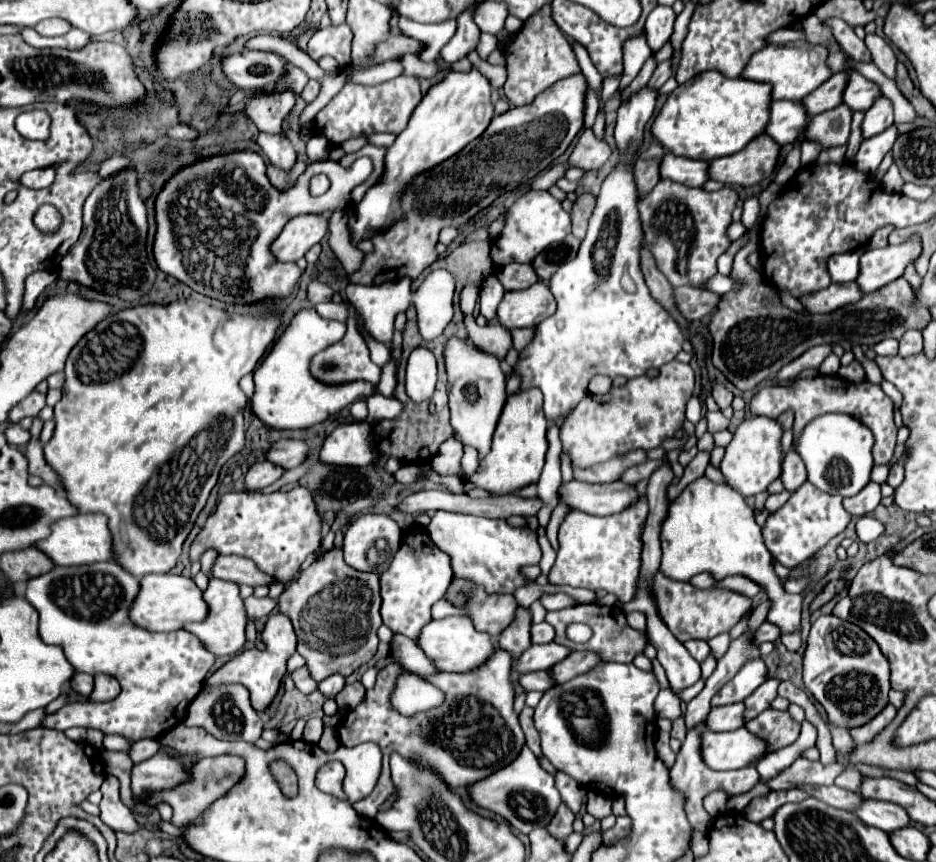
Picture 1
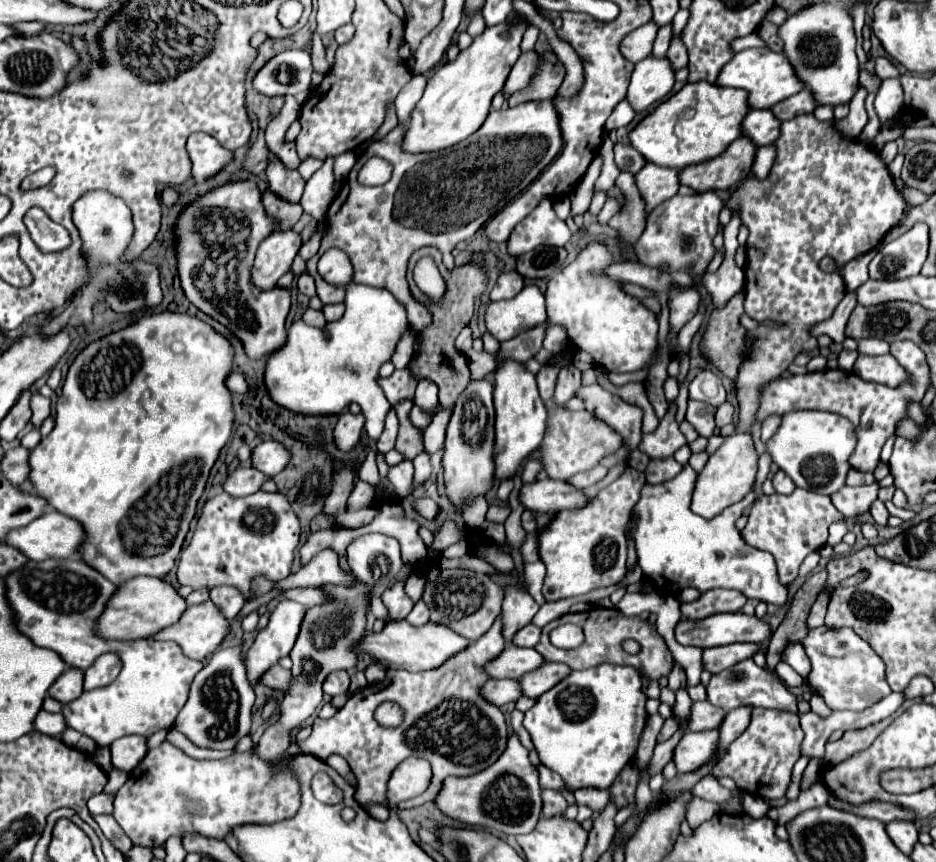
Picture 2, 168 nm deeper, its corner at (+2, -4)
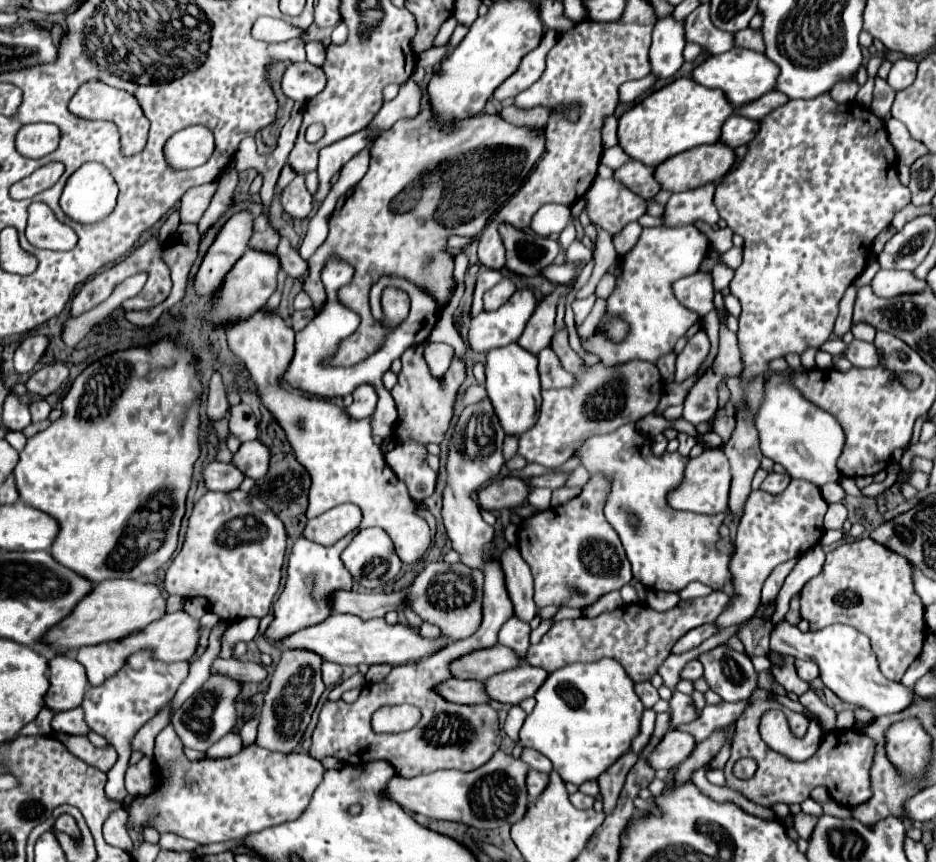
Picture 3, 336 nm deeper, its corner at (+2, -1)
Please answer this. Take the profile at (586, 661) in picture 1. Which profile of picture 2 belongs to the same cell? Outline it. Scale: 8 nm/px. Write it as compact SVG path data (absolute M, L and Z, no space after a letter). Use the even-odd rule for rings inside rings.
M556 662L554 664L542 664L534 672L528 672L526 676L522 676L518 680L518 684L522 684L522 696L536 700L538 696L542 696L550 688L554 688L570 672L572 670L566 664L556 664Z

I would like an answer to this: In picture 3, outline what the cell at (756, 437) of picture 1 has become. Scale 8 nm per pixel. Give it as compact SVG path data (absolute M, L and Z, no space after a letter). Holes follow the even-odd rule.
M722 447L708 449L700 457L690 459L682 485L670 495L670 505L674 509L692 511L692 513L706 513L706 515L724 513L724 511L728 511L730 483L732 483L732 473L730 473L730 463L728 463L724 449Z

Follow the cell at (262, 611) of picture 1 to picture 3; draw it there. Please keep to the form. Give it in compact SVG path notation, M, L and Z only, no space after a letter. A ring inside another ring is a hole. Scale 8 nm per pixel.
M246 617L246 619L238 619L234 623L230 623L228 631L224 633L224 639L222 639L222 651L220 651L220 657L228 659L230 657L230 649L238 643L238 641L252 641L258 633L258 619L256 617Z

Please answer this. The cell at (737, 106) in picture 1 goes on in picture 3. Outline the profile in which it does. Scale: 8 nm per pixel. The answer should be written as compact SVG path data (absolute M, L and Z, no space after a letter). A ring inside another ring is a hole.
M676 79L654 91L644 101L628 109L618 119L618 145L636 161L658 167L662 161L694 149L698 145L718 143L722 125L734 113L734 107L720 89L708 89L692 79Z

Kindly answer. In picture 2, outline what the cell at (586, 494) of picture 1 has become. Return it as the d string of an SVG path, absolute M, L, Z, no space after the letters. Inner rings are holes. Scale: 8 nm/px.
M534 480L530 484L522 484L520 502L526 510L532 512L560 512L560 510L576 510L588 504L584 494L564 482L558 480Z

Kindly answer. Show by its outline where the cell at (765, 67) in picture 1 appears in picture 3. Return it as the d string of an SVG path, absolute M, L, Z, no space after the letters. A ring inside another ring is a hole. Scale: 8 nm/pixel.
M734 47L722 55L710 55L706 61L702 61L692 71L694 81L698 81L704 87L722 89L726 93L728 101L736 109L774 91L776 83L778 83L778 75L780 75L780 69L778 69L778 65L774 65L774 61L770 61L764 53L758 53L754 49L744 49L744 47Z

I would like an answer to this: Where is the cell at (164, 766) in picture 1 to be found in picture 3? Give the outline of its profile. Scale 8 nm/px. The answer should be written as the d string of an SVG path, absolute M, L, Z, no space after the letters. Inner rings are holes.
M164 727L156 737L154 747L154 769L156 769L156 789L148 795L134 797L132 801L124 803L124 809L128 813L126 827L138 835L144 833L144 829L152 827L158 833L174 833L178 837L196 841L200 845L206 843L224 843L232 839L244 839L248 833L262 831L266 827L274 827L286 821L294 821L310 803L312 793L316 785L322 781L324 767L320 761L314 761L304 751L292 751L292 753L274 753L258 747L256 743L244 747L240 753L226 757L226 759L200 759L190 761L184 755L184 747L180 737L176 735L174 727ZM188 763L188 771L186 771ZM162 771L170 773L168 779L162 779Z

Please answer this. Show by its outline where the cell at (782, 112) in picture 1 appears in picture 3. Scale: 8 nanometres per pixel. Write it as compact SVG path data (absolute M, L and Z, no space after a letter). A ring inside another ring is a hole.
M734 113L726 121L726 125L722 127L722 139L720 141L728 143L730 147L740 147L740 145L750 143L758 135L758 129L760 129L758 121Z

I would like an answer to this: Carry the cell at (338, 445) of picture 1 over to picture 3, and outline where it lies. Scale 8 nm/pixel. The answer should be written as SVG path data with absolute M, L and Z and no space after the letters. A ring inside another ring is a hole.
M360 385L354 393L354 403L346 409L350 413L350 417L354 421L360 421L360 419L366 419L366 417L372 417L374 411L376 411L376 393L374 393L374 387L370 385Z

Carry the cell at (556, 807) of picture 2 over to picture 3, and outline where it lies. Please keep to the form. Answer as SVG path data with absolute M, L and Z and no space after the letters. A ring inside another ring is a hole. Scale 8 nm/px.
M530 769L528 777L526 777L526 787L528 787L528 793L530 793L530 799L536 799L542 795L542 791L548 787L550 779L546 773L534 773Z

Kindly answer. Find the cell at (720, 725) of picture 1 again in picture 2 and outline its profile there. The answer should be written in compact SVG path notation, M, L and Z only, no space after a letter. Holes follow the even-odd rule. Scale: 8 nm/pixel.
M708 700L706 702L692 702L690 714L688 714L688 730L698 732L698 730L712 730L718 728L720 722L724 720L726 712L718 706L712 706Z

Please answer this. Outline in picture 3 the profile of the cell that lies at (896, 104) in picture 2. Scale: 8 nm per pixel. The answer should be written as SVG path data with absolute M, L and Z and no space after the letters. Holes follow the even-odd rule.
M898 59L888 75L888 85L898 93L902 89L906 89L908 85L912 85L912 81L916 79L916 67L918 63L914 59Z

